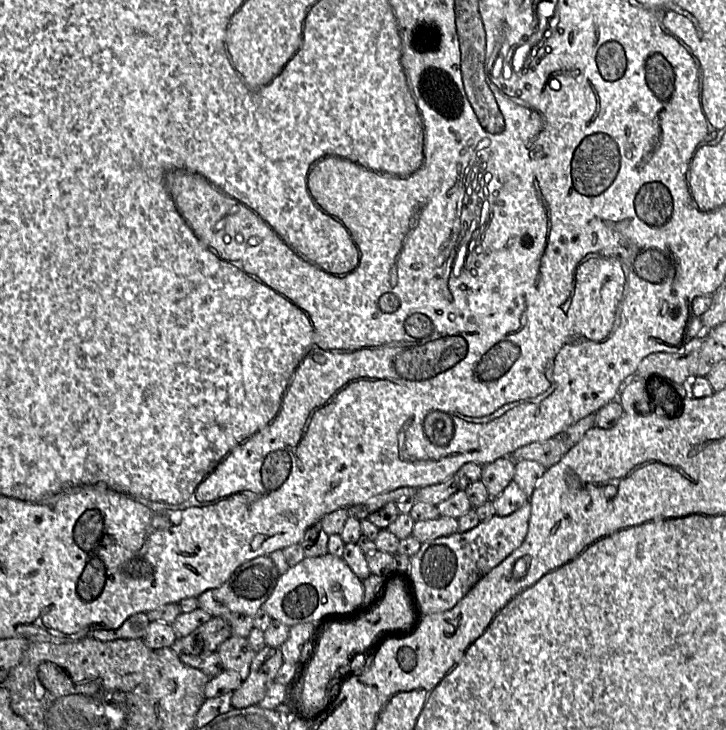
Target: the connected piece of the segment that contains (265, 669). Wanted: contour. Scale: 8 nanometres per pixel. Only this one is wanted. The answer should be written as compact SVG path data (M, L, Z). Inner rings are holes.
M266 645L257 652L250 664L247 678L238 689L233 691L232 707L246 708L259 704L275 682L275 677L283 662L284 658L280 647Z

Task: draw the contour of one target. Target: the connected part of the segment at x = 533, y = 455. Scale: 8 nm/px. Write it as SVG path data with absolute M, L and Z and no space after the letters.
M556 436L543 442L533 442L522 446L509 457L512 457L515 462L537 461L548 469L557 464L571 448L565 443L564 436Z

